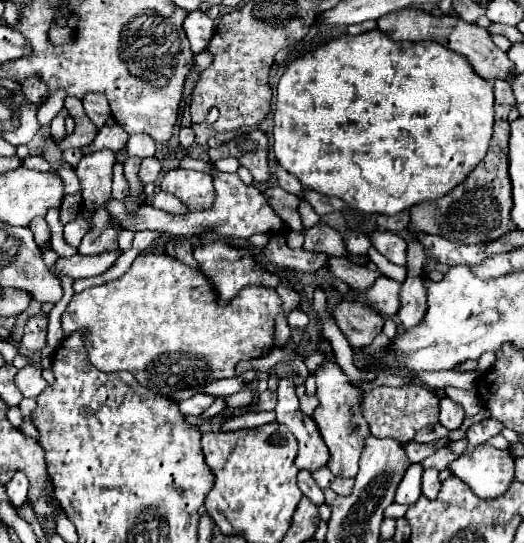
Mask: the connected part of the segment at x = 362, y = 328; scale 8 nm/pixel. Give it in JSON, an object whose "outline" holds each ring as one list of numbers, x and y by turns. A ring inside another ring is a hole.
{"outline":[[356,301,338,303,334,309,334,319,354,349,370,345,384,327,384,317,380,313]]}

